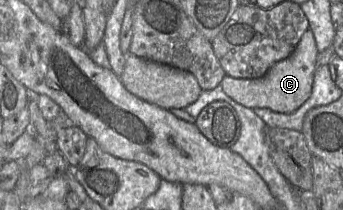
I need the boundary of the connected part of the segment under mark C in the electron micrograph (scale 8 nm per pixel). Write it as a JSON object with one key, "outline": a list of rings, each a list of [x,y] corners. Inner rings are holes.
{"outline":[[[307,30],[293,53],[276,63],[263,77],[242,79],[226,75],[220,85],[227,96],[247,108],[268,108],[279,113],[292,113],[311,95],[318,54],[314,35]]]}

